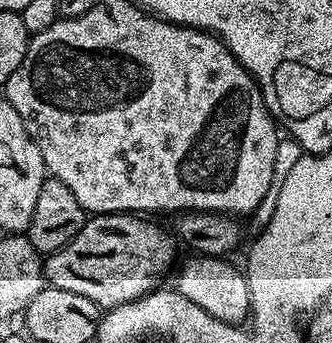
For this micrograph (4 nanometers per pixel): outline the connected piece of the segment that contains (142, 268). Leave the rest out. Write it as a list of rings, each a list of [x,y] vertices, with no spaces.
[[[134,212],[87,217],[77,236],[64,249],[45,259],[47,283],[56,289],[87,297],[99,308],[123,306],[151,293],[169,272],[170,265],[171,270],[175,265],[176,242],[156,223],[145,222],[142,218],[145,217]]]

